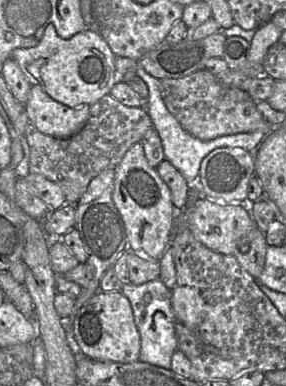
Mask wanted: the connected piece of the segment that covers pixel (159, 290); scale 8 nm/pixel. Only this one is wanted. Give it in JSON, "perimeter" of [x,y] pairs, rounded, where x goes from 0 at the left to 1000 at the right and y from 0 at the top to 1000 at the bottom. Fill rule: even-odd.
{"perimeter":[[[552,720],[493,738],[451,728],[434,733],[423,756],[451,775],[469,811],[469,829],[493,876],[486,935],[510,938],[573,956],[598,953],[598,933],[622,904],[612,865],[612,819],[598,795],[598,751]],[[524,759],[528,780],[507,785],[503,764]]]}

